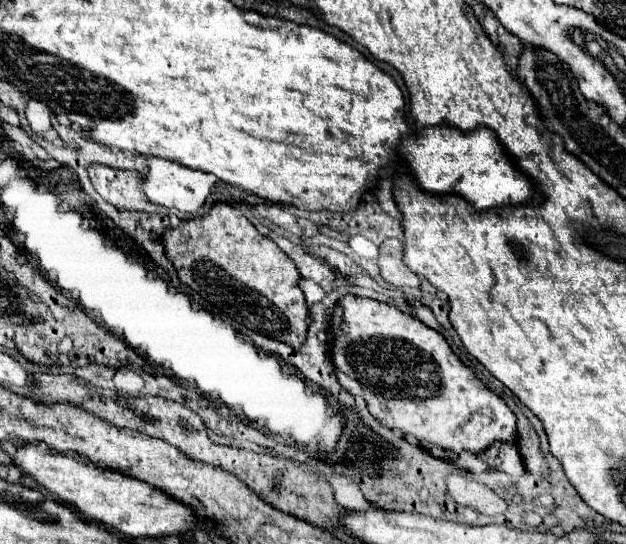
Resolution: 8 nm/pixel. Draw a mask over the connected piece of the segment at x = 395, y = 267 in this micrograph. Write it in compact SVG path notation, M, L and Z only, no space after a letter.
M387 239L379 247L379 269L383 279L395 287L419 287L421 279L403 263L403 243Z

